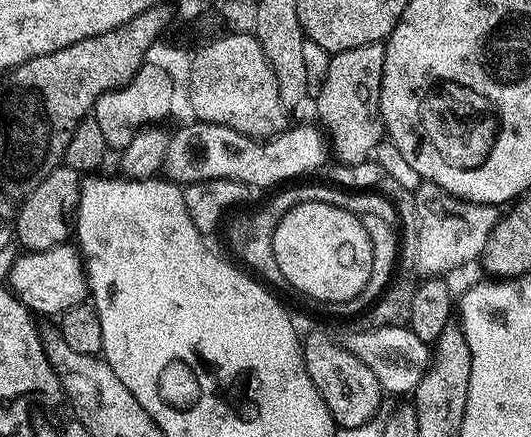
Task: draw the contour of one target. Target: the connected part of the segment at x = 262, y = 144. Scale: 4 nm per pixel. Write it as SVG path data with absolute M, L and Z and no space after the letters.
M205 121L191 124L174 133L168 142L168 158L164 161L164 169L176 183L229 177L249 187L280 187L303 178L300 177L303 173L322 168L328 161L328 153L330 157L330 141L325 130L312 123L293 124L278 136L264 140L247 137L230 127Z

